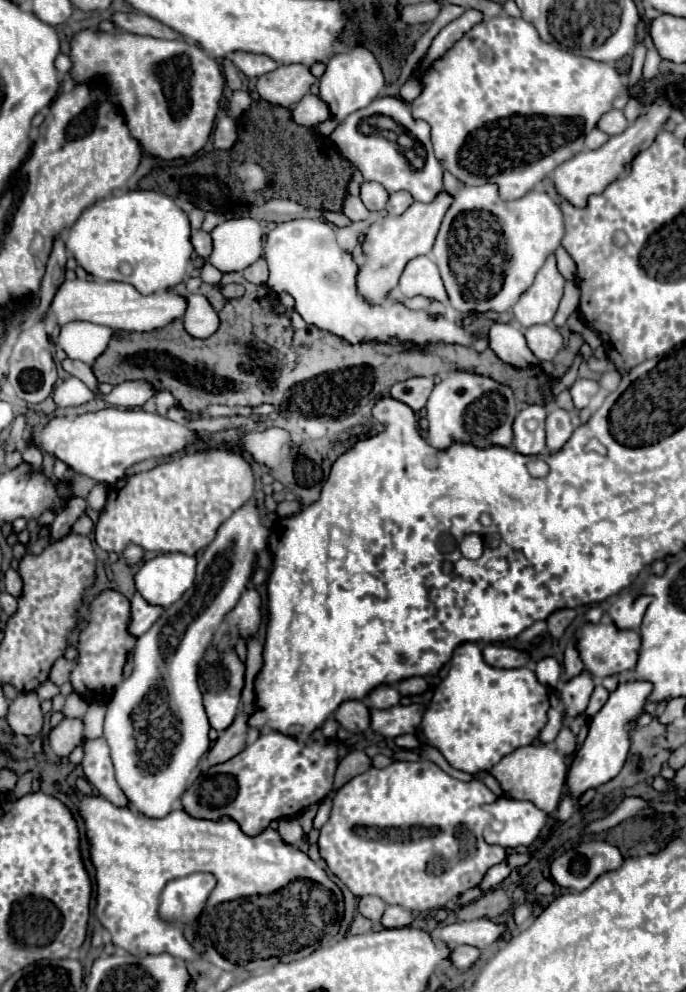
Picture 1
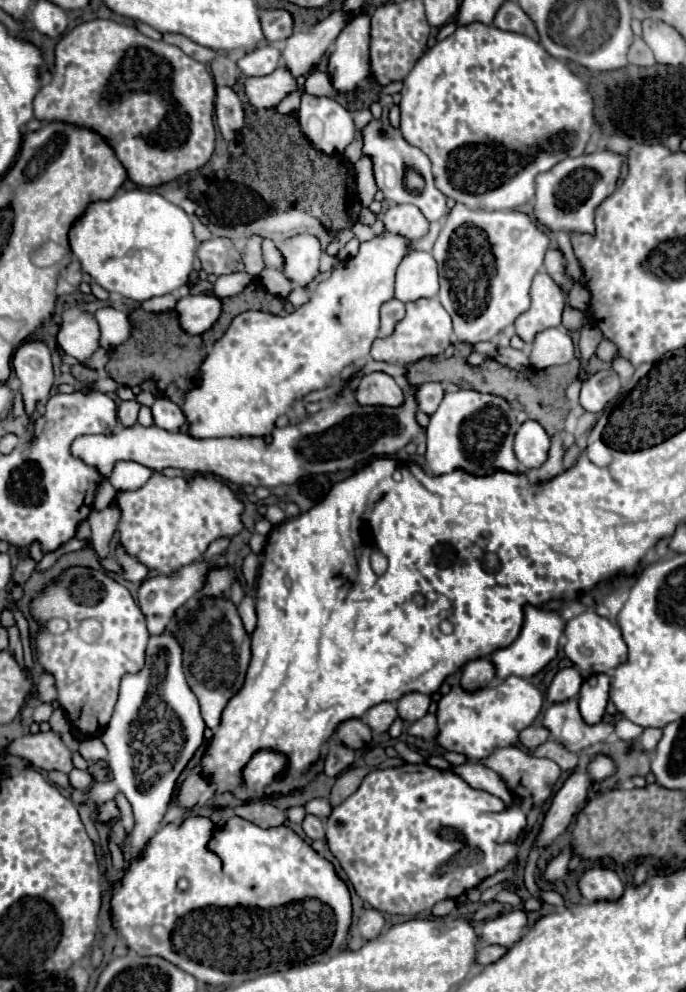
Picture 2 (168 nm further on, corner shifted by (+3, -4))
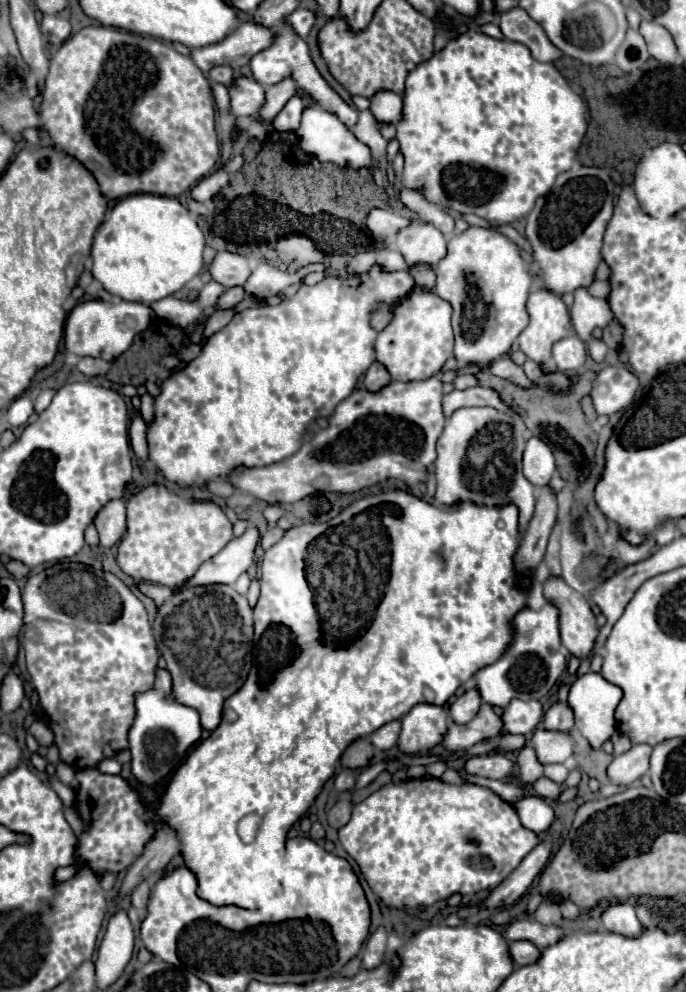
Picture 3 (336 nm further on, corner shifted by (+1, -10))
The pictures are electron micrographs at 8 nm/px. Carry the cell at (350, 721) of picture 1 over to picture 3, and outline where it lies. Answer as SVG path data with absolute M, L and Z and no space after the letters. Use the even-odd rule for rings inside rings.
M360 737L356 741L352 741L346 751L342 753L340 761L344 767L350 767L350 769L360 769L360 767L366 767L368 761L372 759L372 753L374 753L374 747L372 743L366 739L366 737Z

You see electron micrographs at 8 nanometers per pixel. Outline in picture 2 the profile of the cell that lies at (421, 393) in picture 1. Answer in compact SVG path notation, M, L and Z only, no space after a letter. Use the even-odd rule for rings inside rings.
M424 383L418 387L418 405L420 405L420 411L424 411L426 415L432 415L440 401L444 397L444 387L442 383Z

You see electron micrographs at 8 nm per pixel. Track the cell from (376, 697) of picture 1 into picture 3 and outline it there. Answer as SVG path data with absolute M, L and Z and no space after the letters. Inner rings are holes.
M388 721L380 729L376 729L368 739L378 749L390 749L392 745L396 745L398 735L400 735L400 721Z

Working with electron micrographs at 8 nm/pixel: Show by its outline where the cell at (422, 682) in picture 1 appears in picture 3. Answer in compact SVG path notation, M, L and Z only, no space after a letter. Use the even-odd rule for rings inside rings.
M430 703L414 705L402 717L398 747L406 755L412 755L416 751L428 751L442 741L446 727L448 727L448 713L444 707Z

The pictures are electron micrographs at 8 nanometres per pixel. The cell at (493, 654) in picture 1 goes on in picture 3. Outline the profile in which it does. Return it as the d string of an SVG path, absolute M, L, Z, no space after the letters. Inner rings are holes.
M472 687L450 705L450 717L456 723L468 723L476 717L480 705L482 705L482 695L476 687Z

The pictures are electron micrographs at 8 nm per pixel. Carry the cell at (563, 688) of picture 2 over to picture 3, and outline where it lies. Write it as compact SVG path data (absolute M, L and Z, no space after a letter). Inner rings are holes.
M556 701L544 715L544 727L546 729L558 729L558 731L572 731L574 711L570 709L570 705Z

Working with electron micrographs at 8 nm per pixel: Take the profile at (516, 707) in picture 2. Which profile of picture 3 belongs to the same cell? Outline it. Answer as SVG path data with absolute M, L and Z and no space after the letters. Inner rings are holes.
M512 699L508 707L502 711L502 735L512 733L512 735L526 735L536 729L538 721L542 717L542 705L536 699L522 701L522 699Z

